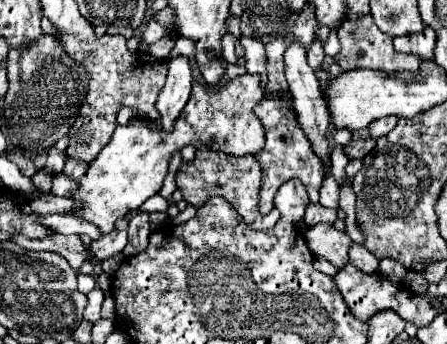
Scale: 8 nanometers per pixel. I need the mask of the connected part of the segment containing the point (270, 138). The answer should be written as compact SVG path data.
M263 99L261 105L257 105L255 115L265 127L265 149L257 155L257 161L261 163L263 169L263 183L261 183L261 193L259 193L259 211L267 215L273 209L273 197L275 191L287 183L289 179L299 179L307 193L311 203L319 203L319 187L323 181L323 165L321 159L315 155L309 139L305 137L303 129L293 121L293 113L285 113L285 101L273 101Z

